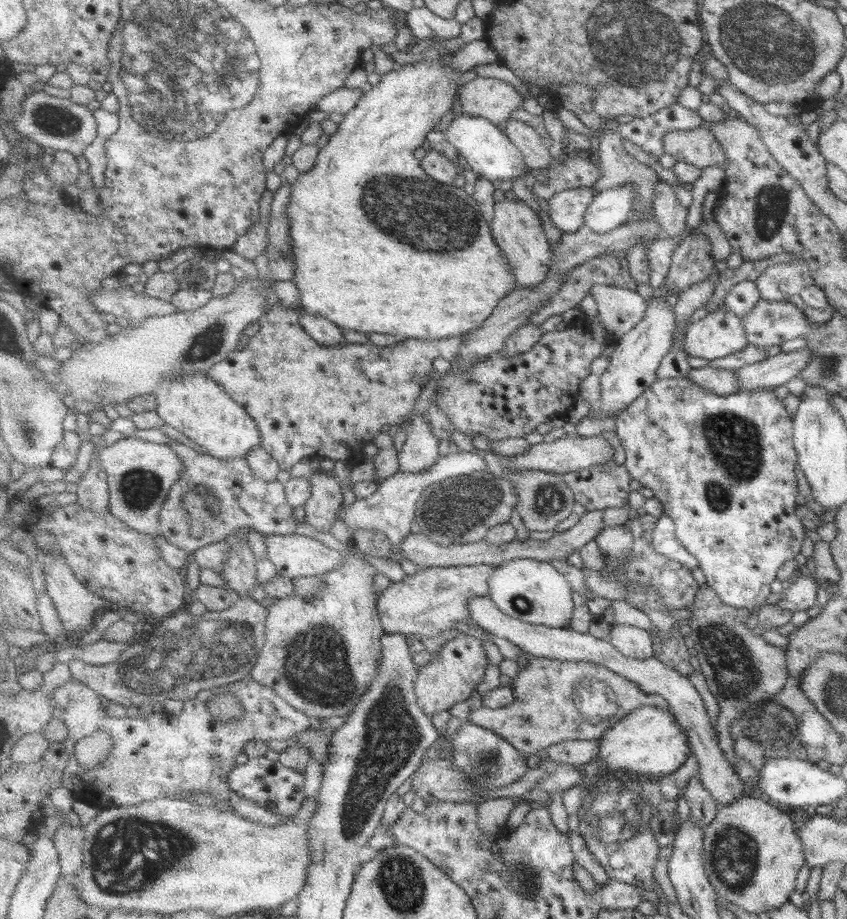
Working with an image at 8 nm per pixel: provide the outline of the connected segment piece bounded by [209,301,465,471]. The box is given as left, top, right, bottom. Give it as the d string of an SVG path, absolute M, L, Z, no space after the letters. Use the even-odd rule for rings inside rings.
M280 301L259 322L259 331L244 349L232 351L227 360L215 364L209 373L257 419L264 438L263 447L281 464L283 471L294 468L303 457L331 458L351 466L363 462L366 444L374 442L382 426L404 424L414 414L418 398L430 386L434 362L438 358L454 362L465 343L463 337L454 337L407 339L385 347L374 342L326 346L306 332L295 309L285 308Z

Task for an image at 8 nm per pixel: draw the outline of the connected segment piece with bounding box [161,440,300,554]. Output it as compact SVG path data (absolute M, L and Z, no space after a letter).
M172 440L168 445L178 451L185 464L183 477L174 485L161 514L161 530L174 544L196 546L186 548L194 554L247 528L269 535L296 534L300 522L289 503L284 483L258 478L247 458L222 460L178 441Z

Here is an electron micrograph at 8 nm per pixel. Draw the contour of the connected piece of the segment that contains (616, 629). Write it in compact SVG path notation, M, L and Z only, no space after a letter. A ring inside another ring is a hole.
M618 624L618 626L613 626L609 639L618 650L622 651L622 654L630 658L646 660L656 657L652 633L644 628Z

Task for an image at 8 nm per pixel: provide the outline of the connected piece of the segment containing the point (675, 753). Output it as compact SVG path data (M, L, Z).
M645 706L636 709L608 730L602 739L599 754L604 764L619 775L632 775L639 780L647 776L665 777L678 772L690 758L690 736L679 721L676 713L662 707Z

